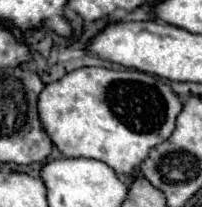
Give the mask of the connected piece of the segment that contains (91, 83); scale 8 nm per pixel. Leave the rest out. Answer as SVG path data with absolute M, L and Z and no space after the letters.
M82 67L46 85L38 111L50 139L66 157L104 161L120 175L134 175L150 149L172 135L182 101L170 85L150 73Z

